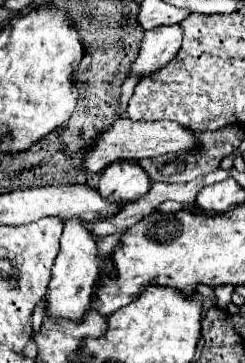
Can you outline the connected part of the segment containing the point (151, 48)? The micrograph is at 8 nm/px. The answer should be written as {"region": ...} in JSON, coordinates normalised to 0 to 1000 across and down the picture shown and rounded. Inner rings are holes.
{"region":[[[731,66],[641,72],[624,83],[600,83],[584,94],[567,154],[543,171],[527,204],[584,215],[657,193],[657,182],[673,182],[673,171],[690,171],[739,132],[739,105],[747,77]]]}

